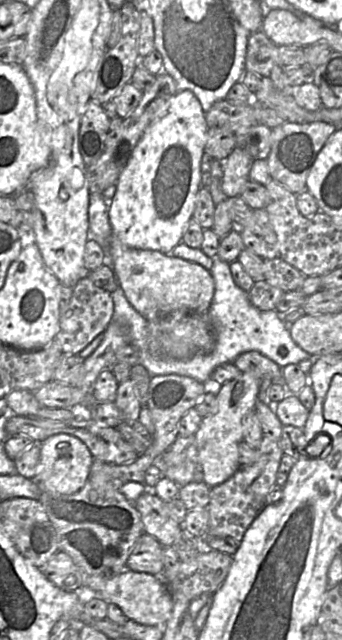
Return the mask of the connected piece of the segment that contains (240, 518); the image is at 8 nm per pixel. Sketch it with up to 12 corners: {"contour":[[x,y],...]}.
{"contour":[[263,437],[252,465],[210,489],[210,536],[242,541],[283,455]]}

